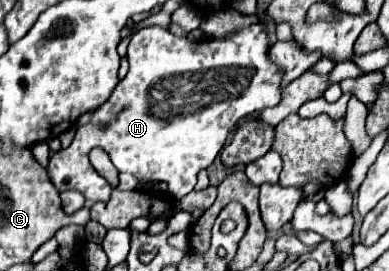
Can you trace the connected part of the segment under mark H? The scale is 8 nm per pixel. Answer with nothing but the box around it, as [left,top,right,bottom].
[47,22,283,202]

